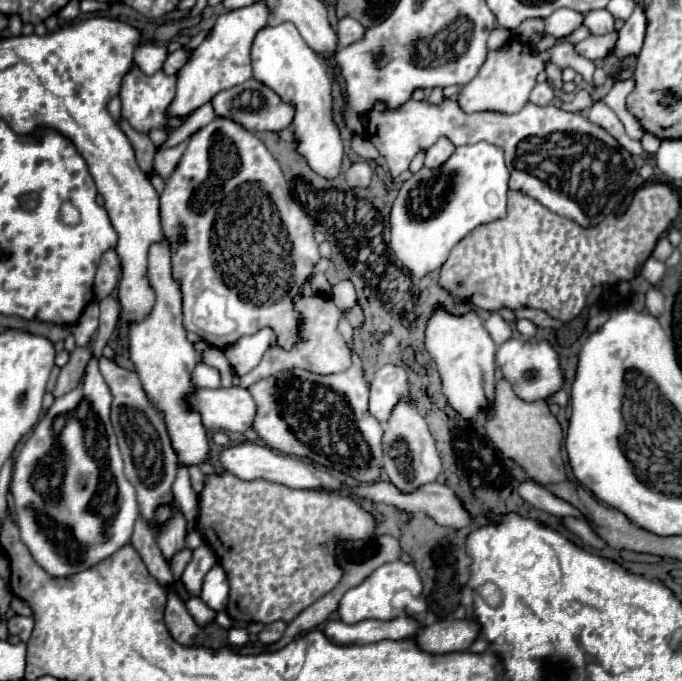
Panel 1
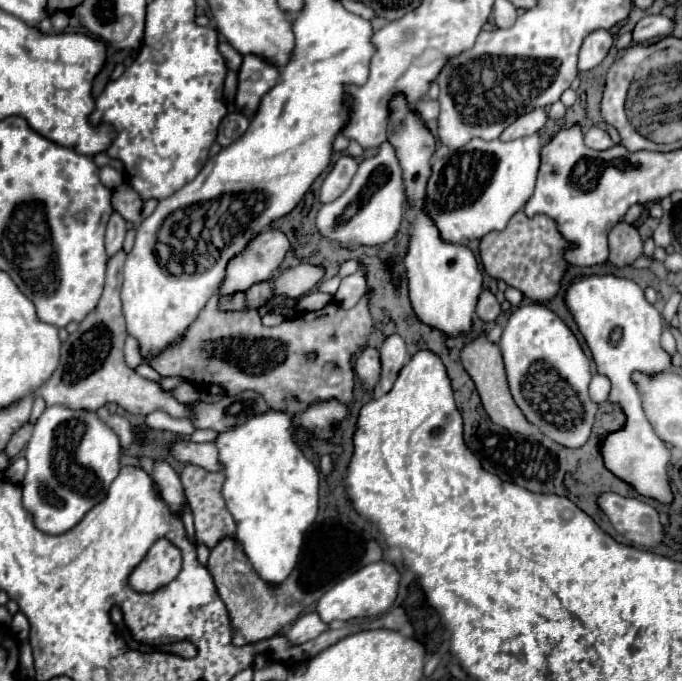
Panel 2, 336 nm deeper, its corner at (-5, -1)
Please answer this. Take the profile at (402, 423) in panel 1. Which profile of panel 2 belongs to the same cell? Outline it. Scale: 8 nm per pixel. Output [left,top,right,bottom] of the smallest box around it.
[373,334,407,398]

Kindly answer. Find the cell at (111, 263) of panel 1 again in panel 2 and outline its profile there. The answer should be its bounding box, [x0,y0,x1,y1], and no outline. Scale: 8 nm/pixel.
[105,210,125,254]

